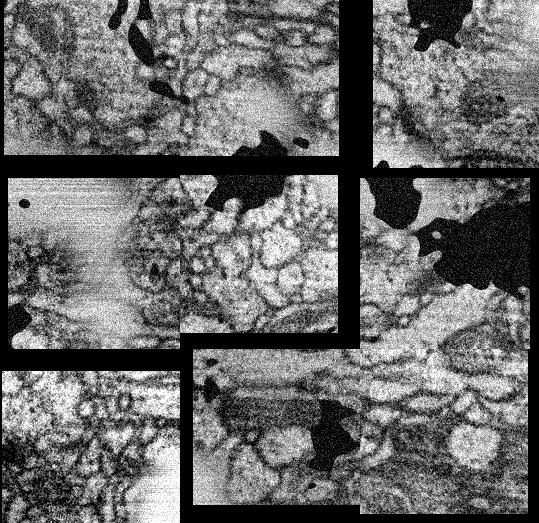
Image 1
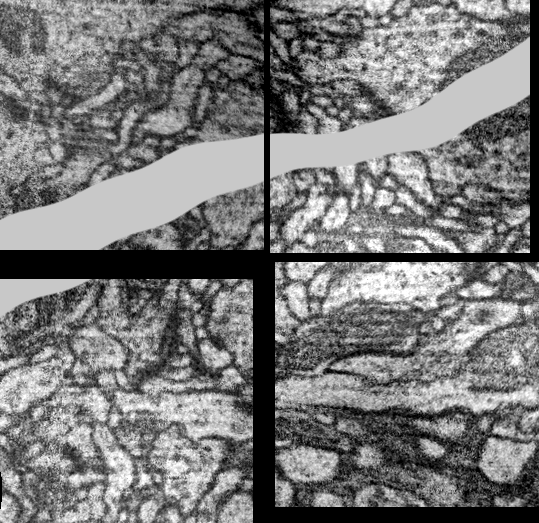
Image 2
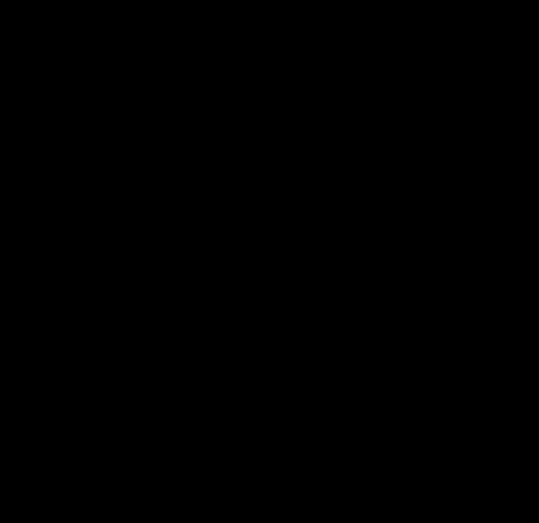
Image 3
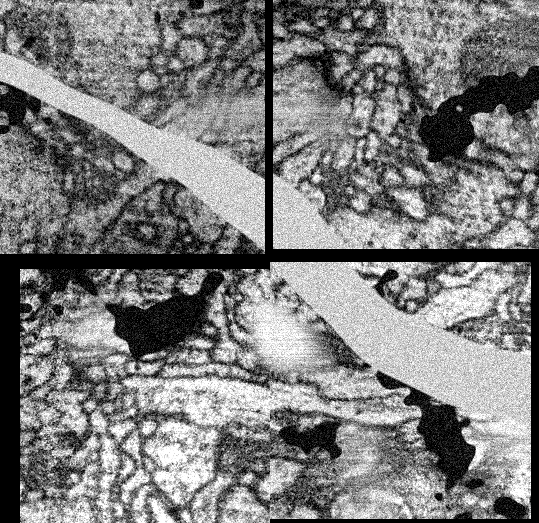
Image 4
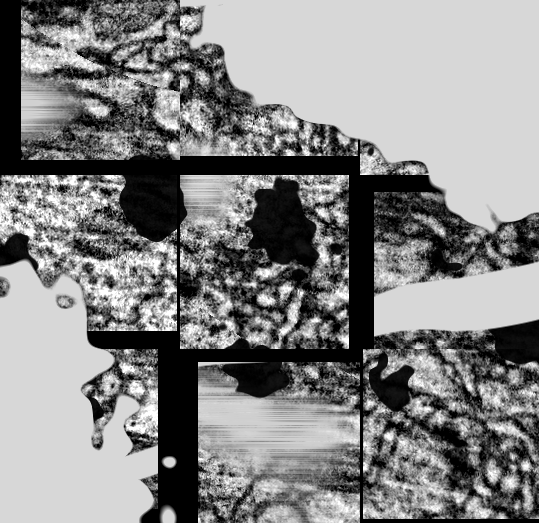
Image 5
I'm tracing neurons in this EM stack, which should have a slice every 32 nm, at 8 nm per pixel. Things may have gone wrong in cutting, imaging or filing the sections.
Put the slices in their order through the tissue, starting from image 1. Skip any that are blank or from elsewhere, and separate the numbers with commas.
1, 4, 2, 5

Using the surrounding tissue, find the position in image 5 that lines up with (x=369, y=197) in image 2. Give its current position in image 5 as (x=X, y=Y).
(x=528, y=514)

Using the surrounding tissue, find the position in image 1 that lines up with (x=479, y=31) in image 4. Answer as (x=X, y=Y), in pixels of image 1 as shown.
(x=485, y=74)

